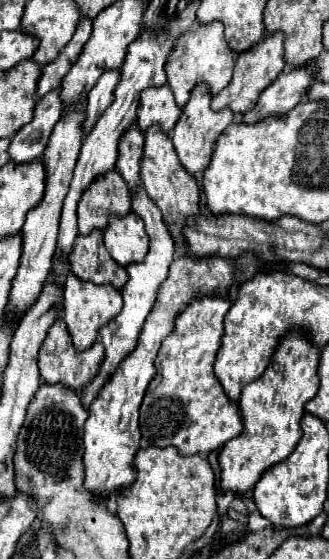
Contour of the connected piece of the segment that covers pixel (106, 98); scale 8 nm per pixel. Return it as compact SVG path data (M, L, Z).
M119 69L117 71L109 71L103 73L103 77L97 81L97 85L91 89L89 97L87 97L87 105L85 105L85 121L83 121L83 133L91 133L91 129L95 127L97 119L103 115L103 111L111 105L113 101L113 89L119 81Z

